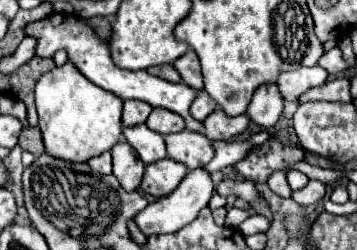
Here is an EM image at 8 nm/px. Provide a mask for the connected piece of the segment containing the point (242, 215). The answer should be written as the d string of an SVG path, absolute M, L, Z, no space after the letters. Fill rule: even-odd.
M232 207L232 209L228 209L228 215L226 215L226 223L224 225L228 225L228 227L238 227L244 219L248 217L248 213L246 211L242 211L242 209L236 209L236 207Z

